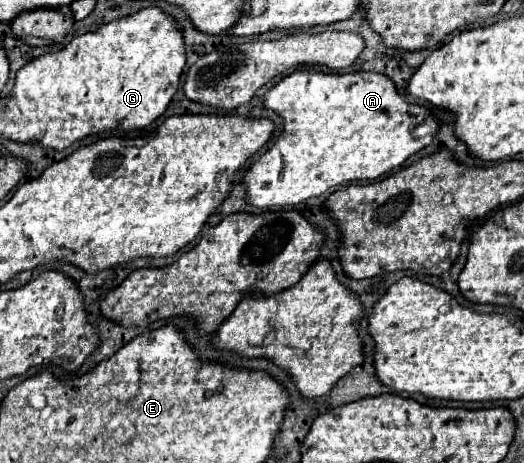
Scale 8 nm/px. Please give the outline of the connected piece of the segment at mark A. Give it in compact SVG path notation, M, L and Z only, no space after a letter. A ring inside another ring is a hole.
M297 69L267 91L265 107L283 115L285 129L271 149L255 161L245 175L247 201L261 209L301 203L349 181L377 179L391 173L411 155L425 149L439 131L439 119L431 115L427 107L407 103L387 75L377 75L373 71L323 73L313 69Z

